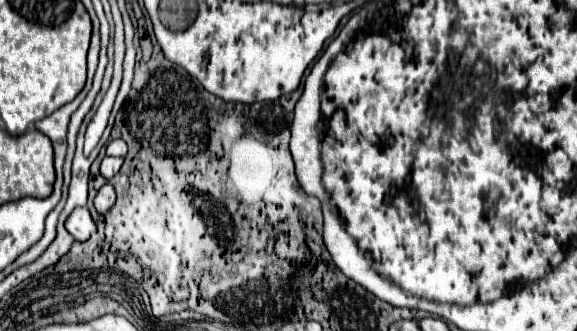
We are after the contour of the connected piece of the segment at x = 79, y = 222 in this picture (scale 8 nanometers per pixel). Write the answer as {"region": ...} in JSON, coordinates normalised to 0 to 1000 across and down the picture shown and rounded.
{"region":[[[137,625],[137,631],[130,631],[130,637],[116,656],[113,692],[116,692],[133,728],[154,722],[154,710],[165,698],[165,674],[161,674],[151,625]]]}

